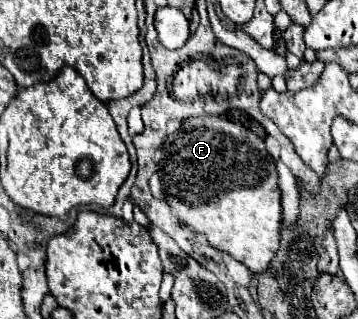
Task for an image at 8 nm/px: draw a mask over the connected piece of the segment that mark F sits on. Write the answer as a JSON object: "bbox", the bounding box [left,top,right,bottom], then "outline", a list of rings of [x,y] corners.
{"bbox":[158,117,282,273],"outline":[[[190,117],[188,121],[182,123],[182,127],[166,139],[164,143],[164,149],[162,149],[162,159],[158,163],[158,171],[160,171],[160,179],[162,179],[162,185],[164,185],[164,195],[166,195],[166,201],[168,205],[172,207],[172,211],[190,227],[194,229],[196,233],[202,233],[208,237],[208,243],[228,255],[232,255],[236,261],[244,263],[250,271],[254,273],[264,273],[268,263],[272,261],[272,257],[276,255],[278,251],[278,245],[280,245],[280,227],[282,227],[282,207],[280,207],[280,199],[282,199],[282,191],[278,187],[278,171],[276,171],[276,161],[274,157],[266,151],[264,147],[264,141],[254,135],[250,129],[246,129],[242,123],[236,123],[236,121],[230,121],[226,117]]]}

